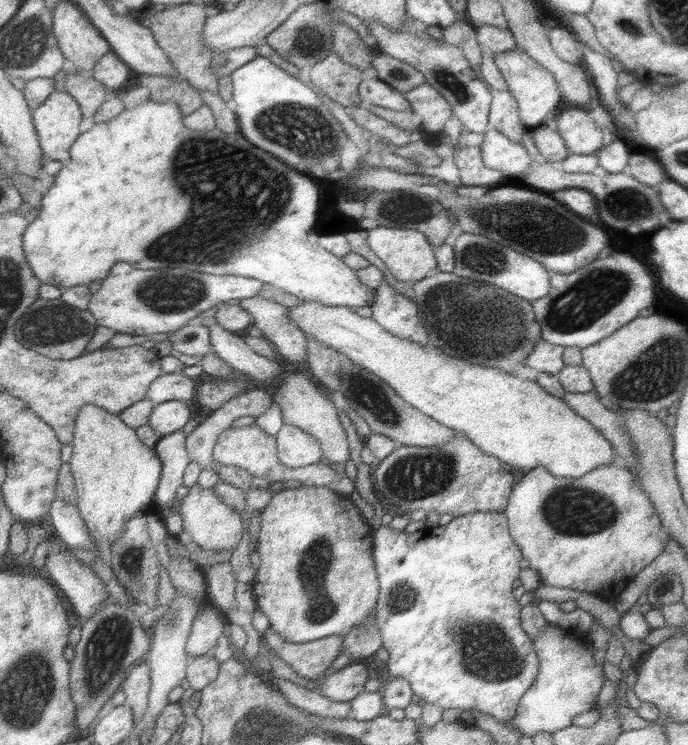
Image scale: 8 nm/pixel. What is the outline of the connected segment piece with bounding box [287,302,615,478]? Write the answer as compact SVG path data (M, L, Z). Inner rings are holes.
M301 302L297 306L287 308L287 318L303 332L305 338L315 338L319 344L327 344L341 356L345 354L345 358L351 364L355 364L355 368L361 366L361 370L369 372L371 376L377 376L377 380L391 386L407 404L433 418L435 422L451 430L465 432L465 436L479 450L499 458L513 472L523 474L531 472L533 468L547 468L547 472L553 476L581 478L593 468L613 462L613 444L601 432L597 432L585 418L577 416L571 410L569 402L551 396L537 382L521 380L515 374L499 372L497 368L477 366L461 358L451 358L439 352L437 348L427 348L417 342L403 340L385 332L385 328L381 328L381 324L377 324L373 318L361 318L355 314L355 310L349 310L345 306Z

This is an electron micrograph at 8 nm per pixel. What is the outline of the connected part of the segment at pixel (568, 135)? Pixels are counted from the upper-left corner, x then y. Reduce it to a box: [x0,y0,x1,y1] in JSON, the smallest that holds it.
[553,108,603,156]

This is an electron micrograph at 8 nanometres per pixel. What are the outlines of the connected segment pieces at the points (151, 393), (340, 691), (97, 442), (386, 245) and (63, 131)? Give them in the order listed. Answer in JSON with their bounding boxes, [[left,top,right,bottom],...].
[[147,374,197,404],[319,662,367,702],[71,404,161,544],[367,228,437,284],[31,92,83,162]]

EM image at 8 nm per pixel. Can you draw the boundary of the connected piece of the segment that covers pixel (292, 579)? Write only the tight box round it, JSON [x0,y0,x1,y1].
[253,488,379,644]

